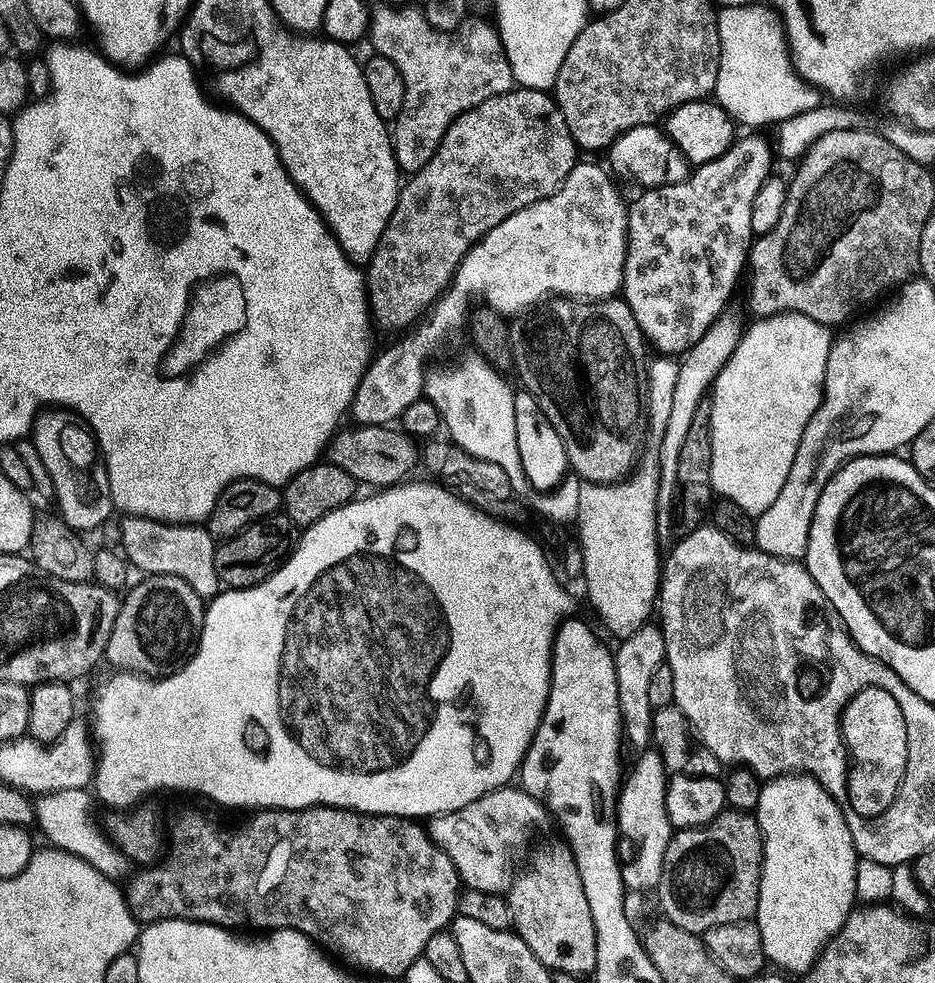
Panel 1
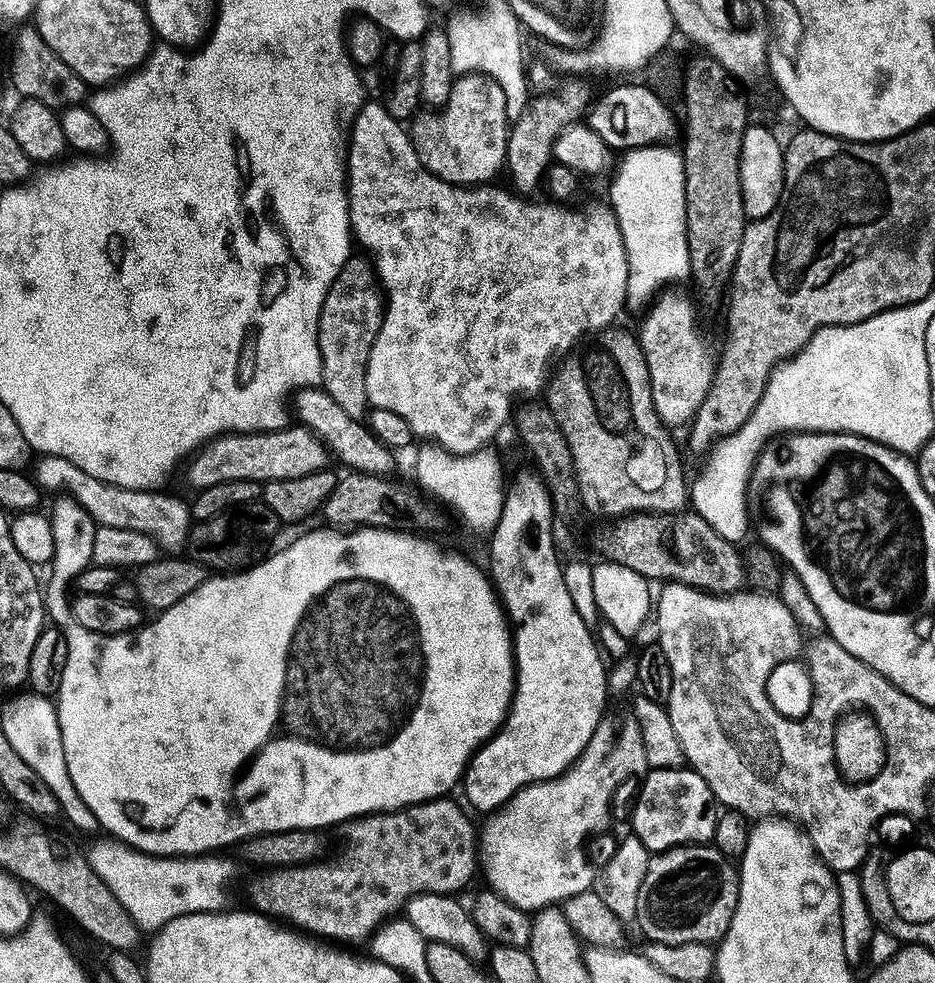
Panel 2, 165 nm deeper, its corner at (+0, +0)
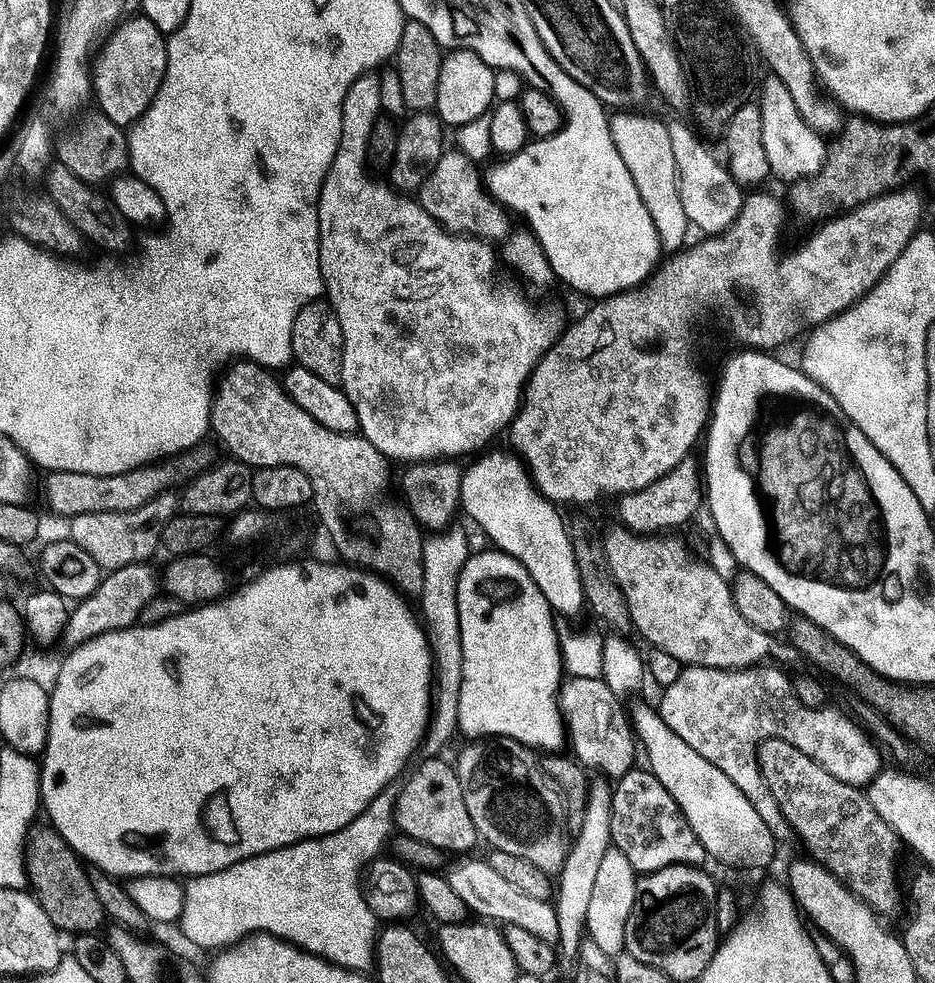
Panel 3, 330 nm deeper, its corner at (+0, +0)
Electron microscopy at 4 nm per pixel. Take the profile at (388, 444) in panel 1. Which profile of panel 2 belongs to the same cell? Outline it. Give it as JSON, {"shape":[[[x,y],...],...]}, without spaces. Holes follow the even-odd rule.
{"shape":[[[289,426],[280,432],[250,432],[229,434],[205,444],[187,461],[188,484],[195,490],[222,486],[226,482],[254,482],[266,485],[270,482],[286,482],[290,478],[306,478],[306,474],[318,474],[329,467],[330,449],[308,428]]]}

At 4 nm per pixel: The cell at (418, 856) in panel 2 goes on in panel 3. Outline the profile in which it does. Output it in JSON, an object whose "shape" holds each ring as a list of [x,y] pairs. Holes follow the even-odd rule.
{"shape":[[[428,758],[425,761],[425,764],[412,777],[409,775],[403,781],[403,784],[405,783],[404,789],[402,787],[399,789],[396,798],[396,828],[403,835],[424,843],[425,846],[440,854],[445,854],[445,852],[471,853],[468,851],[475,844],[478,844],[478,837],[474,826],[474,818],[470,818],[470,810],[466,810],[466,798],[462,790],[462,782],[458,778],[455,767],[449,761],[447,764],[444,758]]]}

